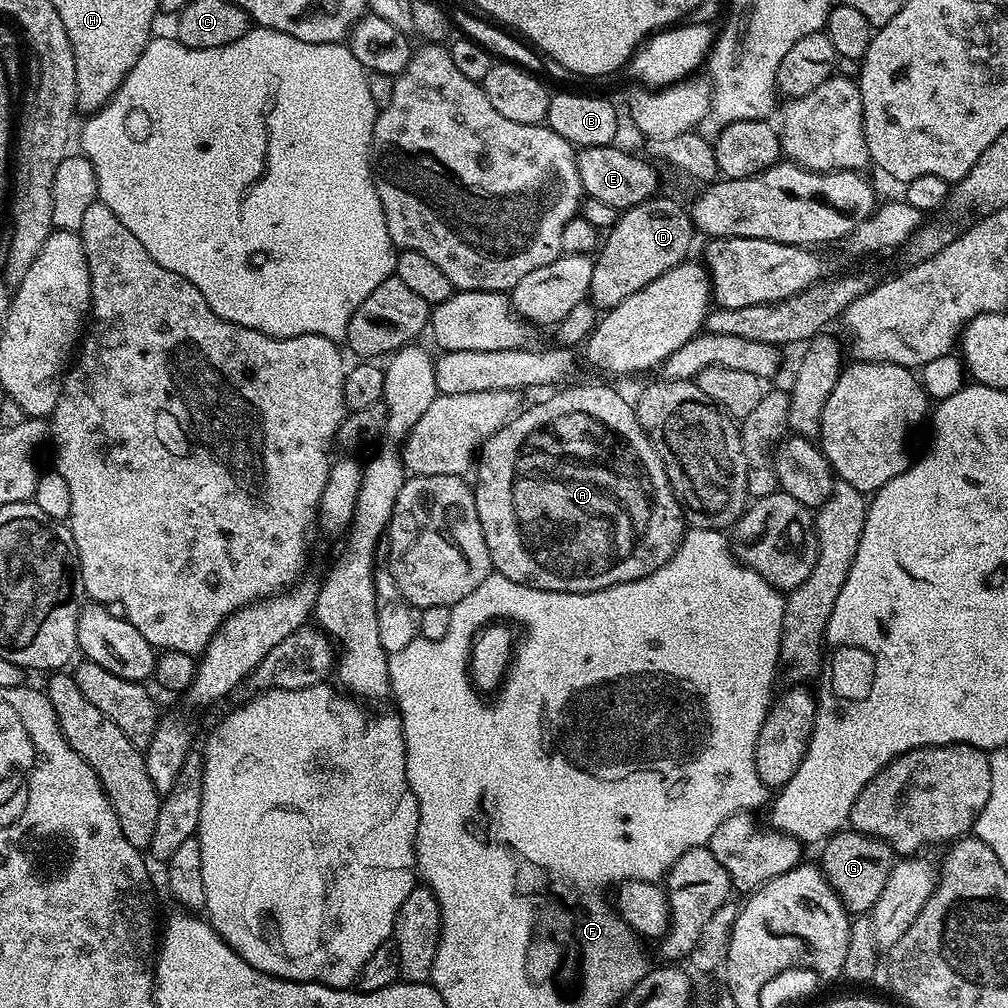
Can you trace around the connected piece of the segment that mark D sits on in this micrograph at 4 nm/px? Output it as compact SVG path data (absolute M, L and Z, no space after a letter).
M657 194L638 206L619 213L616 225L607 229L605 238L594 256L590 290L591 303L597 309L607 310L618 306L630 294L642 290L666 270L685 263L688 247L694 237L692 217L680 204L668 196Z

